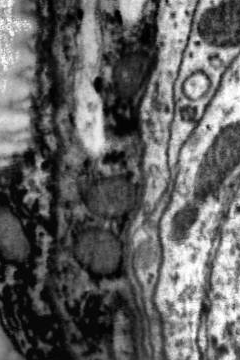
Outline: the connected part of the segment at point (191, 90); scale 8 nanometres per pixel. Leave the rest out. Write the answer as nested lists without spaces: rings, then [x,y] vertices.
[[[193,73],[183,85],[183,91],[189,99],[199,99],[201,95],[205,95],[207,89],[209,89],[209,79],[203,73]]]

